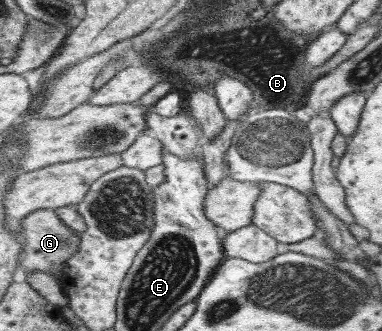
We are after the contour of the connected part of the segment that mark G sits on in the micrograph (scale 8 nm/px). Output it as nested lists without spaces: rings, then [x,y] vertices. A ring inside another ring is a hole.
[[[37,209],[29,213],[21,221],[21,229],[24,241],[23,255],[20,260],[22,271],[26,274],[28,272],[44,272],[56,277],[56,281],[58,281],[58,277],[62,275],[65,261],[78,251],[80,233],[75,233],[66,227],[52,209]]]

